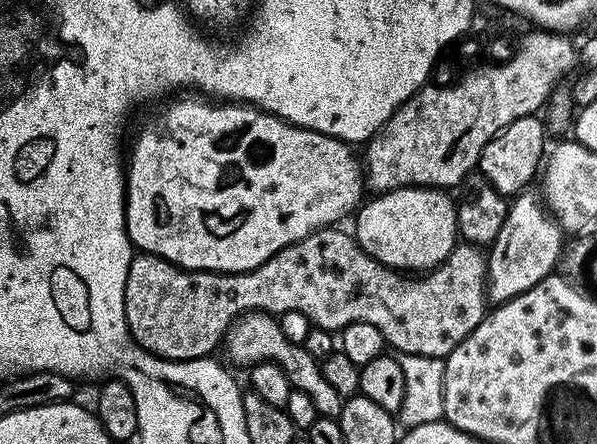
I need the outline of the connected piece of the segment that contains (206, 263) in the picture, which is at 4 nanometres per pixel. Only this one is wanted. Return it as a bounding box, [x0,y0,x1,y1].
[124,95,364,273]

